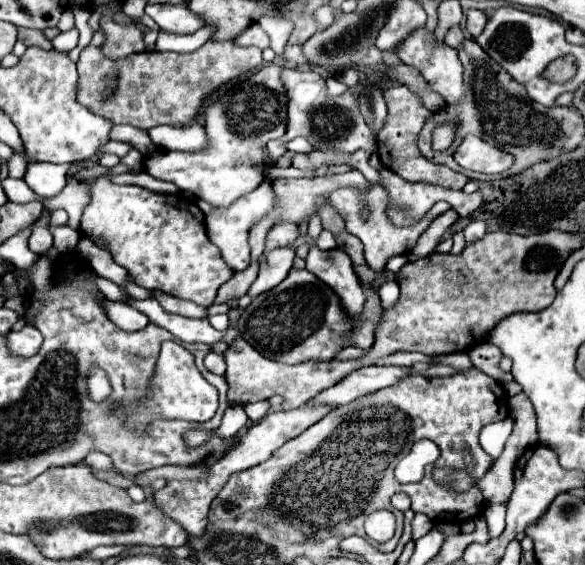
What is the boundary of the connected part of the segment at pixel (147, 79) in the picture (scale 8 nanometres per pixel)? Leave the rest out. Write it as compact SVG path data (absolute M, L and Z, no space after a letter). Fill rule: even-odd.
M209 40L191 54L153 50L133 54L123 60L109 60L101 54L99 48L89 46L81 52L81 60L77 62L77 98L89 112L111 120L111 124L129 124L141 130L149 130L161 124L185 126L195 120L195 114L209 92L227 80L237 78L241 72L249 72L261 64L263 56L259 48L237 46L235 40ZM111 72L119 76L117 90L111 98L103 98L107 76L111 76Z

